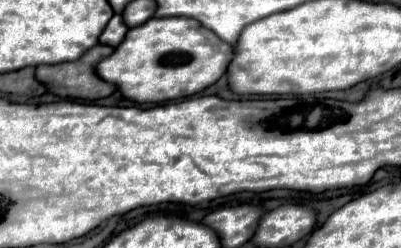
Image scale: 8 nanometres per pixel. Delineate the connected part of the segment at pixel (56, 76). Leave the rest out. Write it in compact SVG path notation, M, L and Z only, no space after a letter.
M95 45L81 57L81 61L77 59L77 61L67 61L57 65L37 65L35 77L53 95L59 95L65 99L95 101L115 91L111 83L105 83L95 73L95 65L111 53L113 53L113 47Z

